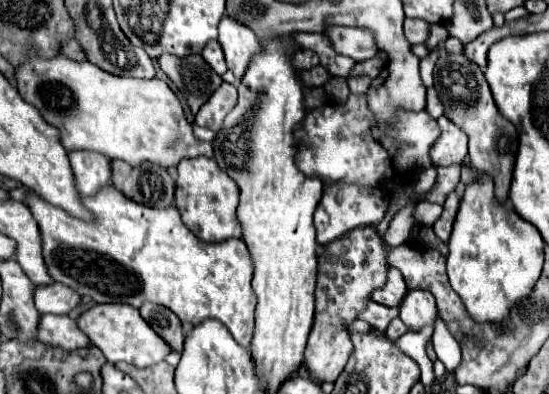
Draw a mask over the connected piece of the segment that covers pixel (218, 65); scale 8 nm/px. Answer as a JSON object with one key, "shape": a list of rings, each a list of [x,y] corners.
{"shape":[[[215,39],[205,45],[205,49],[203,49],[201,55],[203,55],[203,59],[211,65],[211,69],[213,69],[215,73],[223,75],[223,73],[227,71],[227,65],[225,65],[225,61],[223,61],[223,49],[221,49],[221,45],[219,45]]]}

